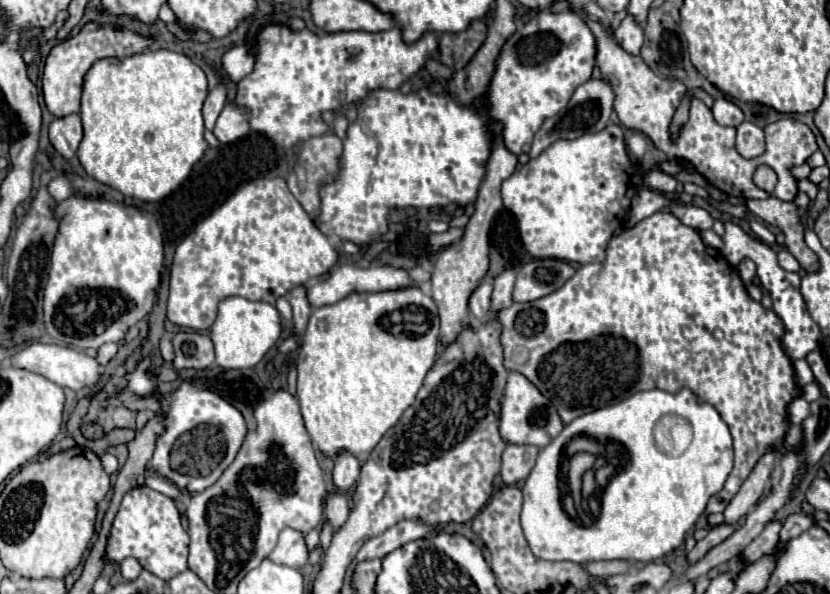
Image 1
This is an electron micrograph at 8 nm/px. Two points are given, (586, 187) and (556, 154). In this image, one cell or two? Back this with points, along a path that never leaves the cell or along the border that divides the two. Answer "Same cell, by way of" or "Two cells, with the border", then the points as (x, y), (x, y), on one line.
Same cell, by way of (583, 185)

